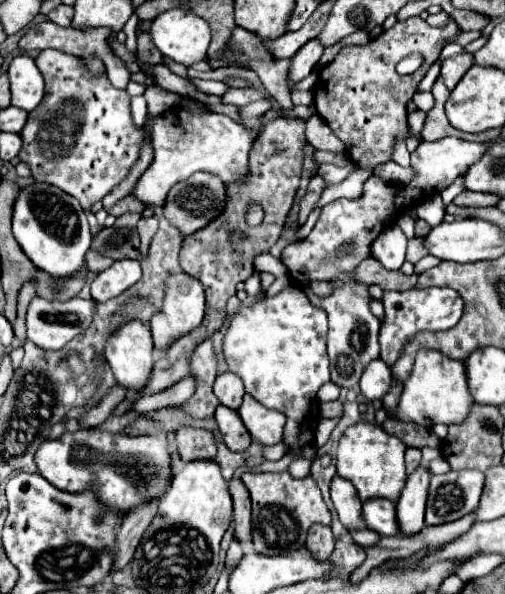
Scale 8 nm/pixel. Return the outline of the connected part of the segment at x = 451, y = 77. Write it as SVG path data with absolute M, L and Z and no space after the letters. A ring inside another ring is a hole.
M459 54L459 56L451 56L443 62L441 68L441 78L445 82L445 86L449 90L453 90L457 86L457 82L463 78L463 74L473 66L473 54Z

